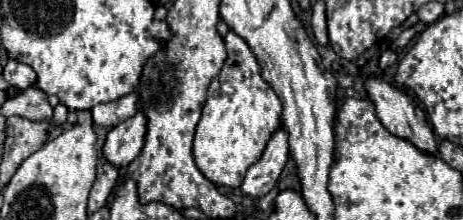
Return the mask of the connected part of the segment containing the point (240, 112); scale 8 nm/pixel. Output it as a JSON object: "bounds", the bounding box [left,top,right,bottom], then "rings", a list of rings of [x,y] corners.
{"bounds":[193,30,281,188],"rings":[[[233,30],[225,36],[227,60],[219,76],[209,84],[203,116],[197,124],[193,158],[207,180],[217,186],[237,188],[251,164],[255,164],[269,142],[269,136],[281,128],[281,102],[273,88],[261,78],[261,66],[243,38]]]}

